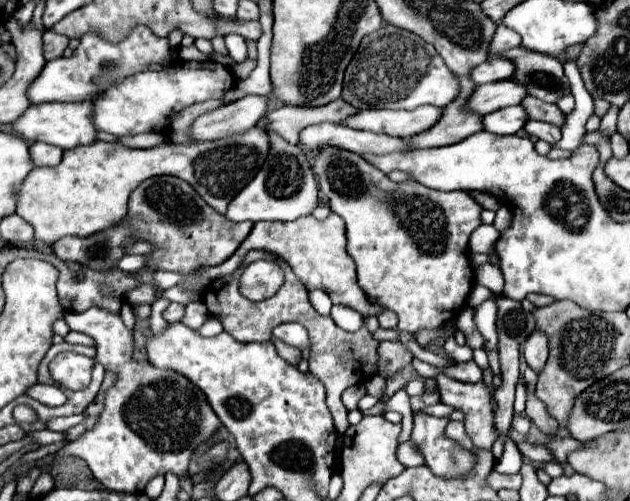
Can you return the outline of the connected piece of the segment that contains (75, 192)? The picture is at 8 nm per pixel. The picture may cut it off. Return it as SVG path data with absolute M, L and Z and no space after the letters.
M255 126L237 138L195 144L165 142L145 150L125 148L119 142L95 140L63 152L59 166L33 168L19 190L17 214L25 218L35 228L35 236L47 244L55 244L65 236L87 238L117 226L127 212L127 196L135 186L147 178L165 174L185 180L211 208L225 214L227 204L263 166L269 150L271 142L261 126Z

